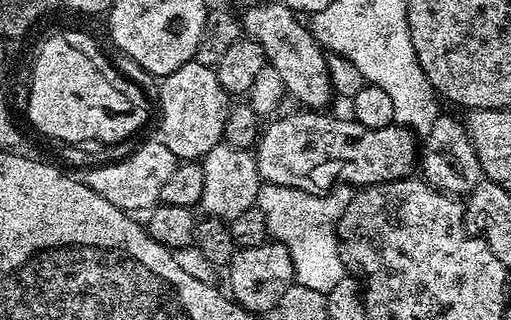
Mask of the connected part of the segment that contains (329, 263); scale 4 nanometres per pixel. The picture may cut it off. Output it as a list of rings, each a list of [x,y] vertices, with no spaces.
[[[268,182],[261,184],[256,199],[256,207],[266,215],[269,236],[273,240],[281,242],[290,253],[295,271],[293,277],[295,284],[328,295],[348,275],[347,269],[341,261],[337,227],[345,214],[346,207],[352,202],[352,195],[353,190],[349,186],[341,185],[335,186],[324,194],[315,194],[303,192],[300,189],[284,189],[280,185]]]

